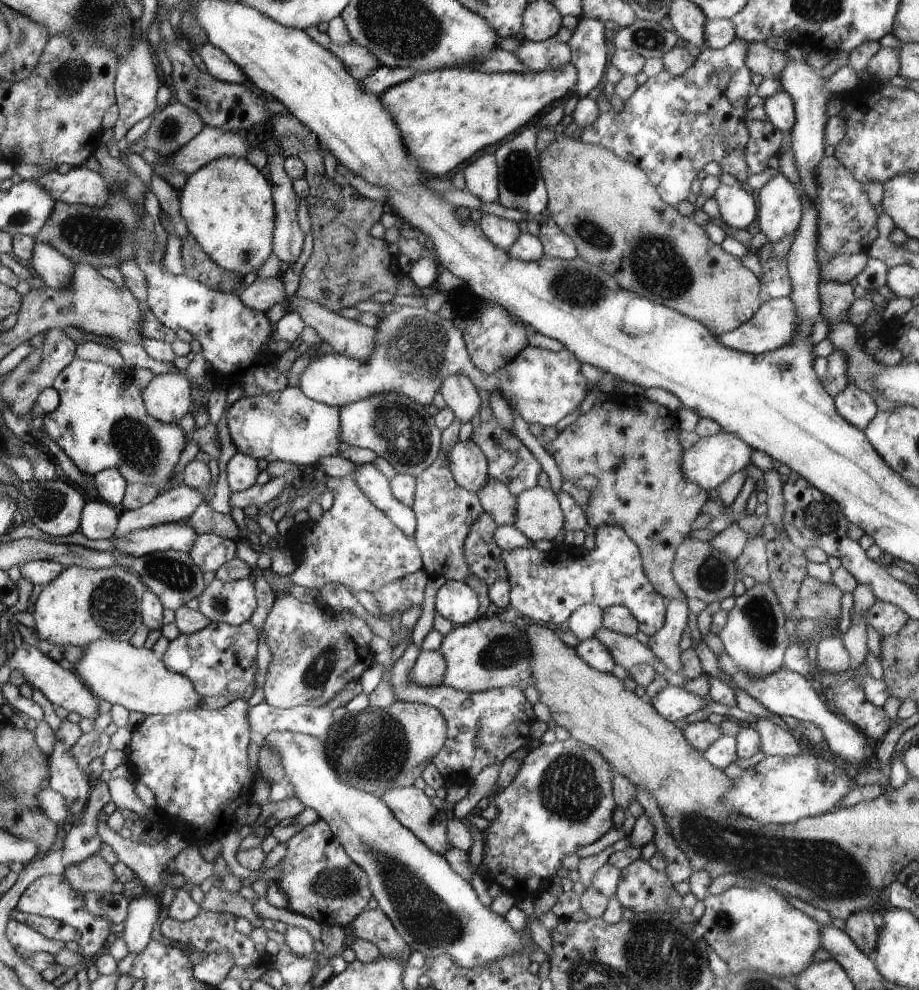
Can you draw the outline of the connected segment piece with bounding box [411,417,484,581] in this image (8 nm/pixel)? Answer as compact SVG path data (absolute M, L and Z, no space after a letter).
M455 417L454 422L442 431L441 454L424 470L424 474L416 478L418 483L415 490L415 504L411 507L417 521L414 532L415 544L423 553L424 570L432 578L444 576L447 581L464 581L464 578L472 576L468 562L464 558L464 544L474 520L480 514L484 514L484 508L480 505L477 494L468 492L456 484L443 455L450 450L450 446L458 444L461 424L462 422Z

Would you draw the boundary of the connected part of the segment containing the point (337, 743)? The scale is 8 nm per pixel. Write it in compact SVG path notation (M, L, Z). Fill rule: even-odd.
M397 701L386 708L368 707L356 714L347 714L330 726L325 737L317 738L321 738L327 744L328 760L336 768L338 777L342 777L347 784L362 789L363 792L379 796L392 786L413 786L415 780L423 775L424 768L433 762L447 743L447 720L431 705Z

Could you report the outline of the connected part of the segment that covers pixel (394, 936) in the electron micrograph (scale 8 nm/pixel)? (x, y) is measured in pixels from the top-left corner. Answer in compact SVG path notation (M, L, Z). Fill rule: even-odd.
M380 908L364 911L358 919L352 920L348 926L348 937L348 942L356 938L368 940L380 950L381 954L388 957L399 956L405 965L412 953L408 944L396 931L394 924Z

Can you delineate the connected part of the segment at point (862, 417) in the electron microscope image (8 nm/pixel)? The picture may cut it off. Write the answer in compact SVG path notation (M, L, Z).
M848 382L846 388L834 399L835 408L848 422L864 429L878 414L878 406L872 395Z

